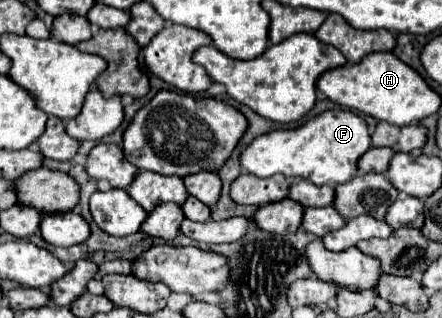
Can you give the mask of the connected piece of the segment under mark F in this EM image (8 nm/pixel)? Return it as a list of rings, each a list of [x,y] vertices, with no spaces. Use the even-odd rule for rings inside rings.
[[[331,109],[295,129],[275,129],[257,137],[241,151],[241,167],[257,177],[281,173],[285,177],[303,177],[315,185],[347,183],[357,175],[357,161],[371,147],[367,123],[349,109]]]

